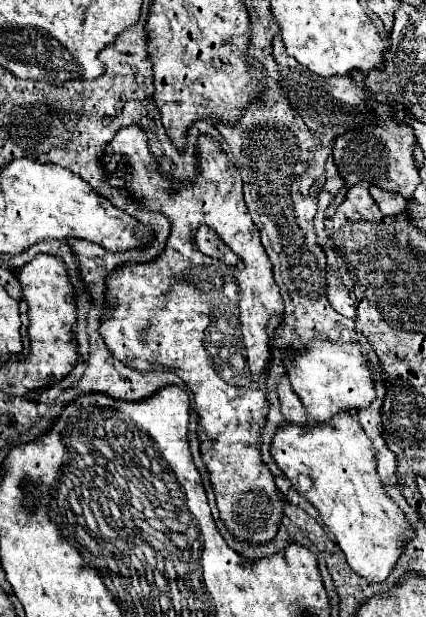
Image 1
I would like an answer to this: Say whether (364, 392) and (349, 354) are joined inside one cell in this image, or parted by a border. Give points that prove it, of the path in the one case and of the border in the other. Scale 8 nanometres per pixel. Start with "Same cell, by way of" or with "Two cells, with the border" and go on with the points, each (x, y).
Same cell, by way of (354, 373)

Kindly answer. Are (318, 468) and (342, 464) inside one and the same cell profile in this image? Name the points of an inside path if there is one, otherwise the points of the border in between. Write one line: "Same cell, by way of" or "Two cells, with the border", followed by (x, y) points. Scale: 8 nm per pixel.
Same cell, by way of (330, 470)

